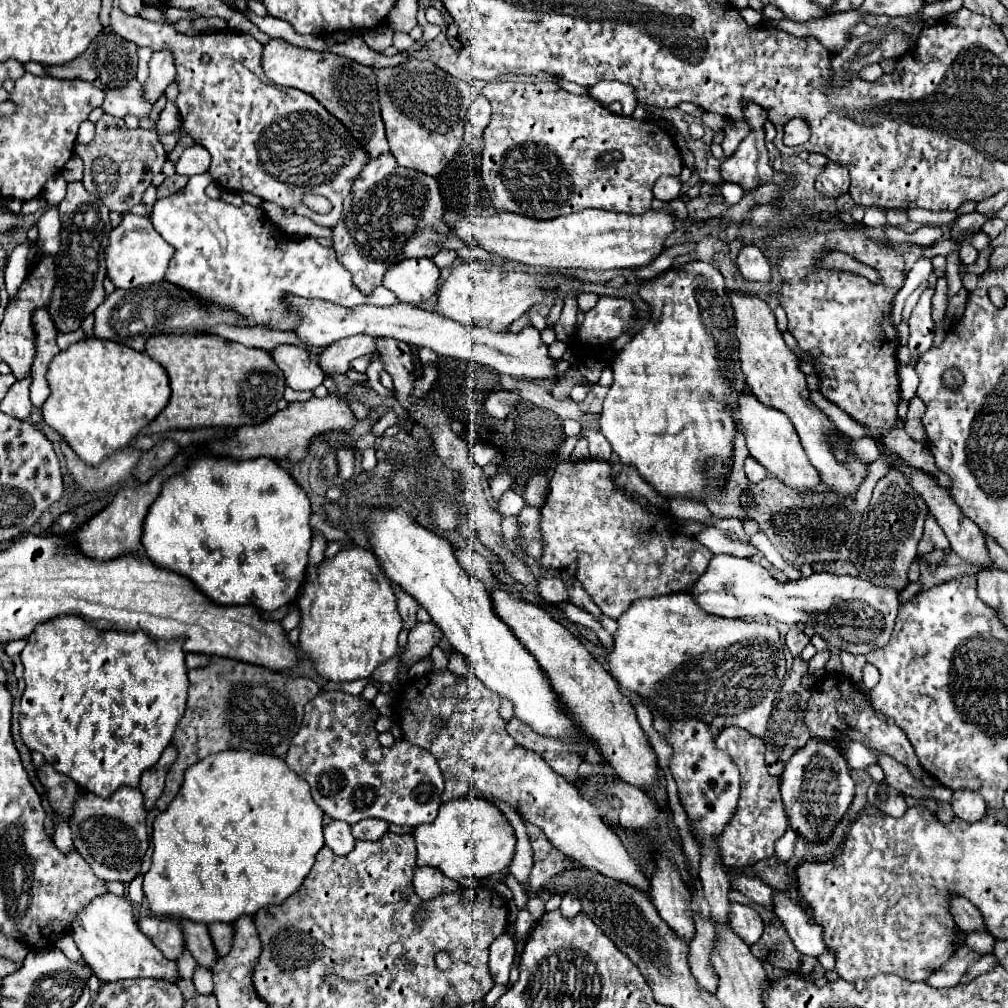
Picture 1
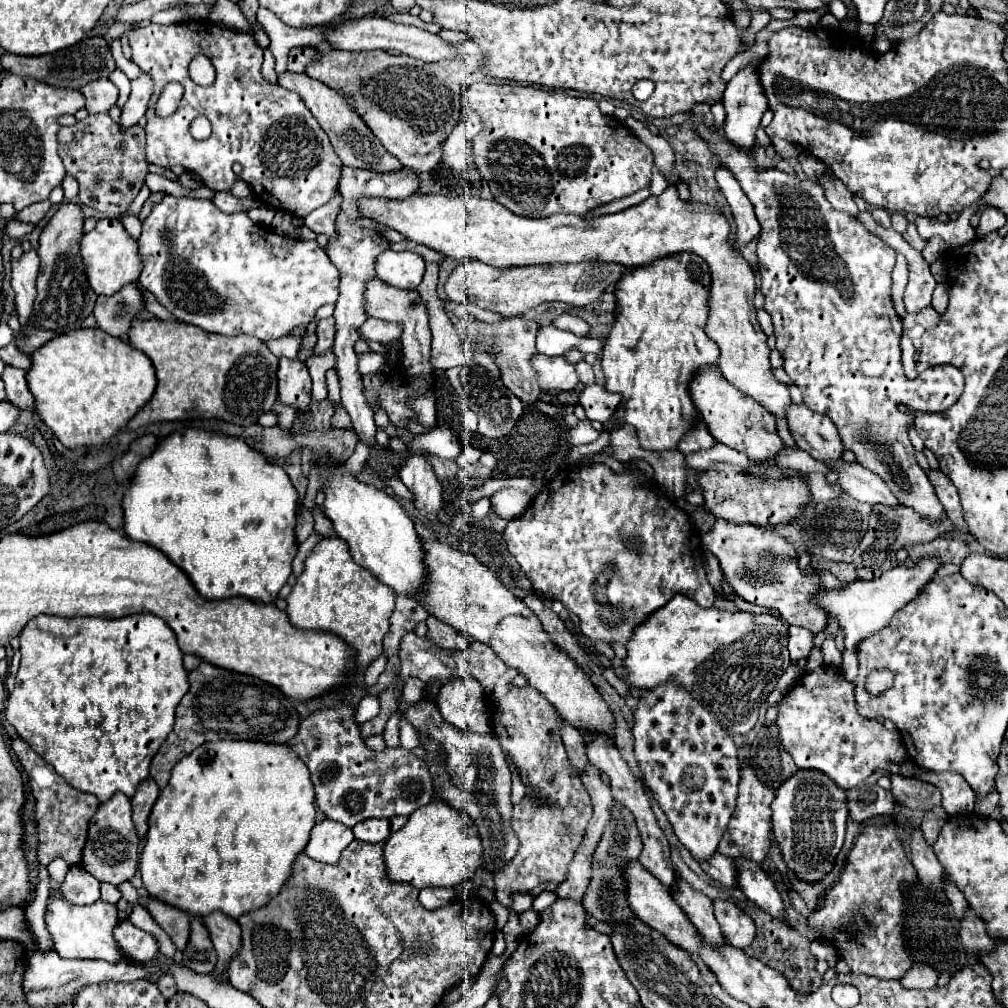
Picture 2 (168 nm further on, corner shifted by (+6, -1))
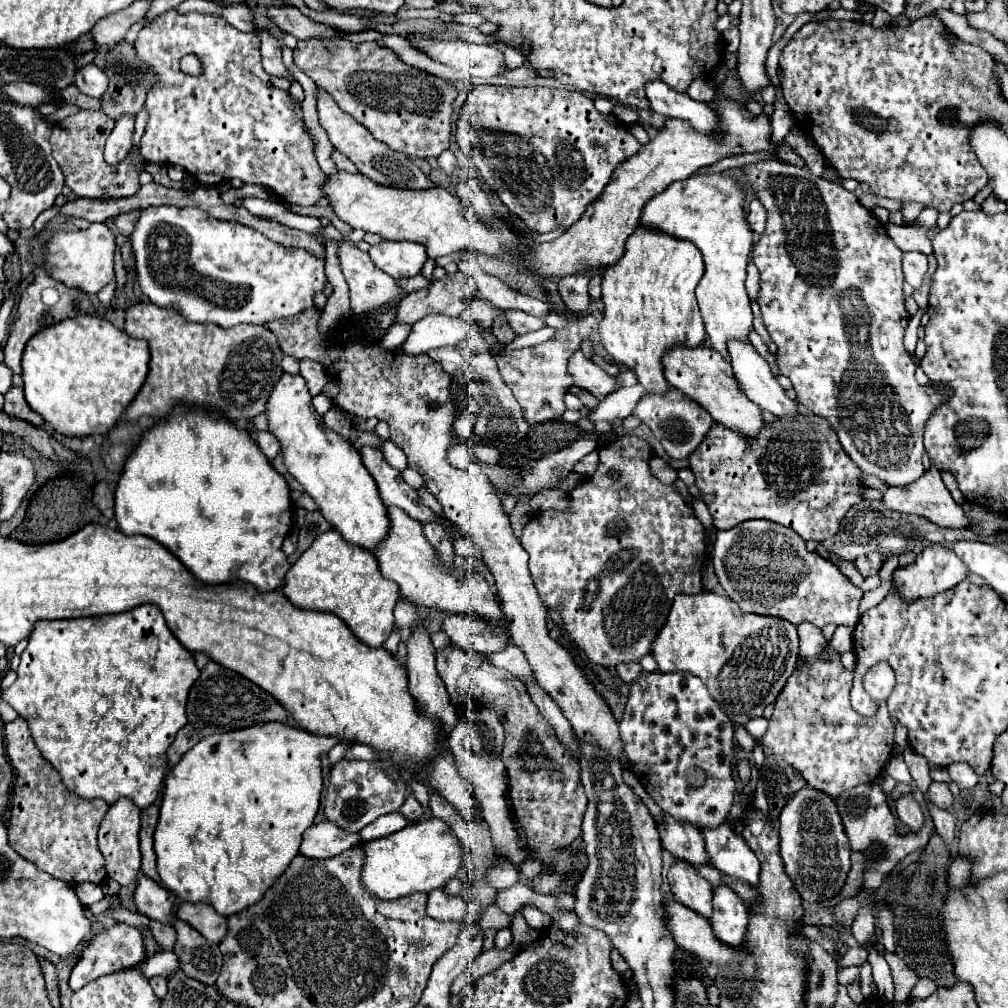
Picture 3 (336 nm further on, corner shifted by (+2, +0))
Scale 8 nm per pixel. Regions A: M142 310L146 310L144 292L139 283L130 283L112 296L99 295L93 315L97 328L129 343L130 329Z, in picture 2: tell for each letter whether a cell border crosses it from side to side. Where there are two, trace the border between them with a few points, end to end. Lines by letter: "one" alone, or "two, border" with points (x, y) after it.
A: one

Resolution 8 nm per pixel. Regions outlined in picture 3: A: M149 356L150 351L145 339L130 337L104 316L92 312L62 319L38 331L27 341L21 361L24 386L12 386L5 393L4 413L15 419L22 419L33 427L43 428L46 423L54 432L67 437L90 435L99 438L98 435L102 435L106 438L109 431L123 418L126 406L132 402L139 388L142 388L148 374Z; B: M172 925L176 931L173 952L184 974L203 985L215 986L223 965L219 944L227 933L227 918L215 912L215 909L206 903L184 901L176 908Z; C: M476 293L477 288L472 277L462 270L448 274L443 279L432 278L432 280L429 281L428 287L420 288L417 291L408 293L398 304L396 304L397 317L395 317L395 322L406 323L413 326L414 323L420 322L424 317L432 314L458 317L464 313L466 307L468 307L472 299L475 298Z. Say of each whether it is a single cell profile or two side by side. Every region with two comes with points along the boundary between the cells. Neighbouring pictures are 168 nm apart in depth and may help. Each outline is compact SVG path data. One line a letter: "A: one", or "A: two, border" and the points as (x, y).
A: two, border (23, 387), (22, 395), (25, 398), (25, 402), (45, 422)
B: two, border (175, 919), (179, 918), (185, 921), (207, 940), (218, 944)
C: one

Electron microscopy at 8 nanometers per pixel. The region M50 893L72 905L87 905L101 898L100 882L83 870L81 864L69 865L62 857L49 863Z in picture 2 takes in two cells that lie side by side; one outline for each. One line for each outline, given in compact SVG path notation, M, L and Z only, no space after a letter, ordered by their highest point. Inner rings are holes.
M62 857L54 858L54 860L49 863L49 873L50 879L52 879L52 886L50 887L50 893L54 894L55 887L63 882L63 878L69 869L69 864L67 860Z
M81 864L69 865L63 882L55 887L54 895L72 905L87 905L101 898L100 882L83 870Z

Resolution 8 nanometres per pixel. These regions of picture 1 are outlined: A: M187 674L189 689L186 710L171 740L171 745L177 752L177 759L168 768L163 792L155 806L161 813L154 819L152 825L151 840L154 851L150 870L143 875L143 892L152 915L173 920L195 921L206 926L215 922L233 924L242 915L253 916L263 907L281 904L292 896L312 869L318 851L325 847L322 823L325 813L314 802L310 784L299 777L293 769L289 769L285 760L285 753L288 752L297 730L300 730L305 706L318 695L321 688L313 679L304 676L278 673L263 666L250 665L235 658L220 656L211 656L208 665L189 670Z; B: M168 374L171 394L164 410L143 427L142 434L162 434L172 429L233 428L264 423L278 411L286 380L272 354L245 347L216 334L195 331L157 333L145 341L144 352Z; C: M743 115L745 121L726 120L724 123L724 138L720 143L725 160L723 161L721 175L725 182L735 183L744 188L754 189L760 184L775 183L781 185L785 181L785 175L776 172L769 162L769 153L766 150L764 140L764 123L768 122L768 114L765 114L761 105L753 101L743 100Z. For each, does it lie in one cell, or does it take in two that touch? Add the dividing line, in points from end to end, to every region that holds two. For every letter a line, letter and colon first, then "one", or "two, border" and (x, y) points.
A: two, border (284, 758), (246, 748), (214, 752), (194, 762), (183, 773), (179, 790), (161, 812)
B: one
C: two, border (745, 121), (749, 127), (747, 134), (725, 158)

